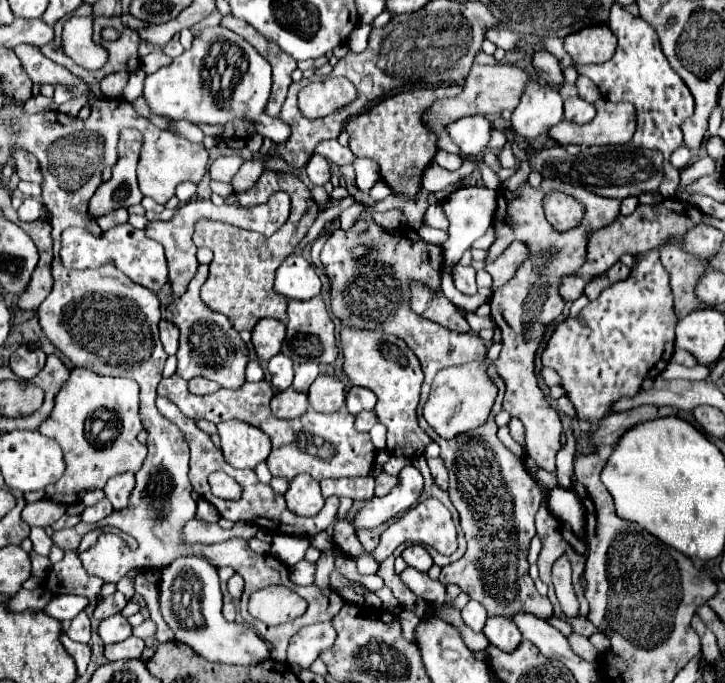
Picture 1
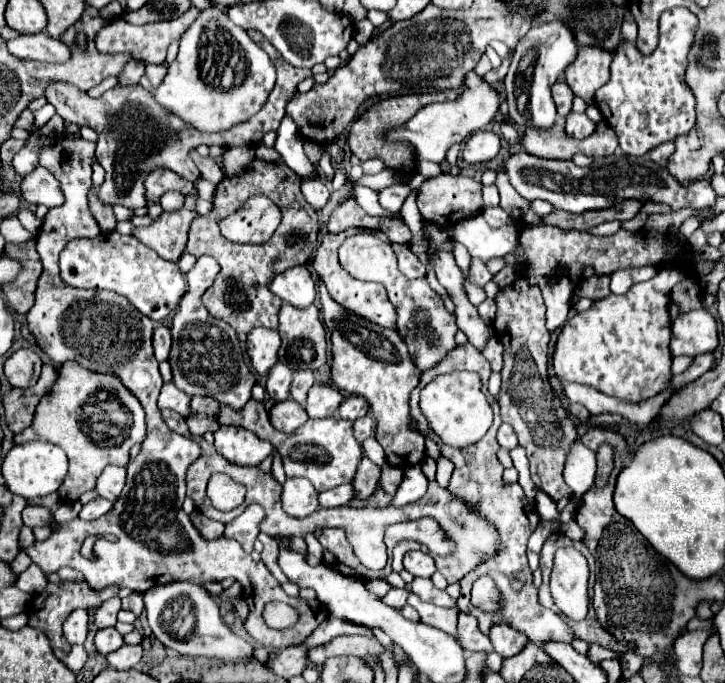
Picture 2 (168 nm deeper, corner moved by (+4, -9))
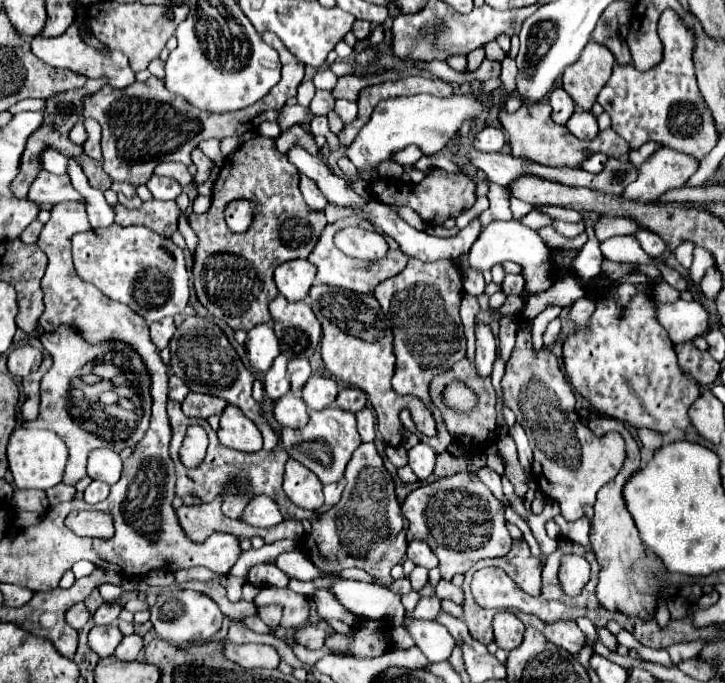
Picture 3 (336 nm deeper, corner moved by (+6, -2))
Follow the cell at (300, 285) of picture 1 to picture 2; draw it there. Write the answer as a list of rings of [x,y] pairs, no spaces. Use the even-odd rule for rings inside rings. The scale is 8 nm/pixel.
[[[296,266],[292,270],[280,272],[272,282],[270,290],[284,302],[296,308],[308,308],[314,302],[316,288],[312,274],[306,266]]]

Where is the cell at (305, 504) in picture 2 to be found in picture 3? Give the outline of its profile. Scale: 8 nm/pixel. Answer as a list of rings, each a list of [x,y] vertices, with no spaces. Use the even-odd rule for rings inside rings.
[[[288,459],[286,463],[284,493],[302,509],[314,511],[320,509],[324,503],[320,479],[304,465],[298,465],[294,459]]]

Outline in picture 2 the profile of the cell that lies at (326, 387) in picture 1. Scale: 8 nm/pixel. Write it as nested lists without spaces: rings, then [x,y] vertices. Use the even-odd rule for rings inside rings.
[[[314,384],[312,390],[308,390],[306,412],[310,418],[328,418],[338,410],[340,402],[342,402],[340,390],[326,384]]]

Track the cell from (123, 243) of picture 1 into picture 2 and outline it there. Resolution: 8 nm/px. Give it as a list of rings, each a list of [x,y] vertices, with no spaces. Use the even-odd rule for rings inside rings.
[[[102,232],[90,240],[76,238],[76,240],[68,242],[68,246],[60,254],[60,272],[62,272],[62,280],[74,288],[112,290],[112,292],[128,298],[128,302],[132,302],[132,306],[136,306],[136,310],[140,310],[144,316],[148,316],[154,322],[162,322],[172,312],[176,312],[176,306],[180,304],[180,296],[184,296],[186,288],[188,288],[186,274],[180,272],[176,262],[168,262],[168,260],[160,258],[156,254],[156,250],[144,246],[136,236],[124,236],[118,232],[108,232],[108,234]]]

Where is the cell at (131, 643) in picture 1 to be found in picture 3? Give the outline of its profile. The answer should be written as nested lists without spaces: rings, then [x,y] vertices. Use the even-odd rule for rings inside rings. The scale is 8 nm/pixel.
[[[130,635],[130,637],[124,637],[122,641],[120,641],[120,645],[116,647],[116,659],[120,659],[120,661],[136,661],[136,657],[138,657],[138,653],[142,651],[142,647],[144,647],[144,641],[142,641],[142,637],[140,635]]]

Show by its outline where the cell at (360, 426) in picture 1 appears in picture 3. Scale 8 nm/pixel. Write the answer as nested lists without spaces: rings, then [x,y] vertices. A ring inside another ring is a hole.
[[[364,407],[356,413],[356,421],[358,421],[358,433],[360,433],[362,441],[374,441],[374,437],[376,437],[374,413],[368,407]]]

